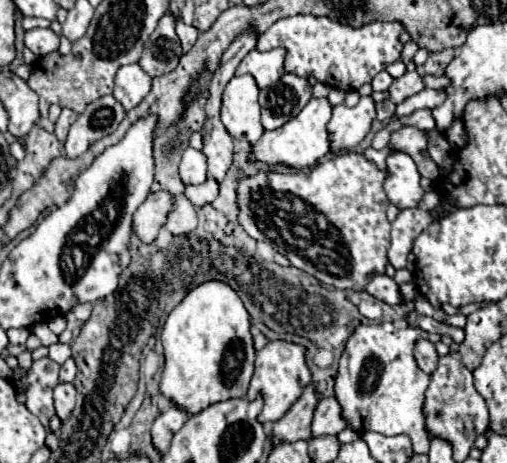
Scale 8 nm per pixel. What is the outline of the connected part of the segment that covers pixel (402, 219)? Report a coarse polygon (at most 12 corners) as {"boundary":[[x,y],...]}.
{"boundary":[[407,208],[391,222],[389,264],[405,268],[415,236],[435,218]]}

